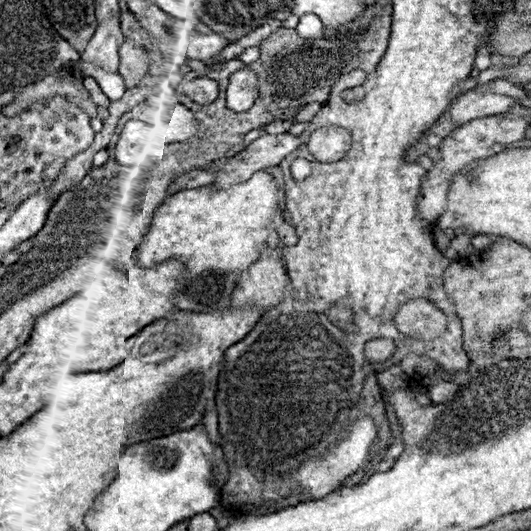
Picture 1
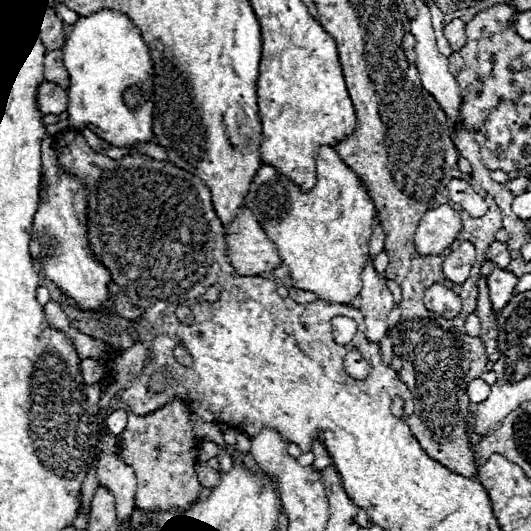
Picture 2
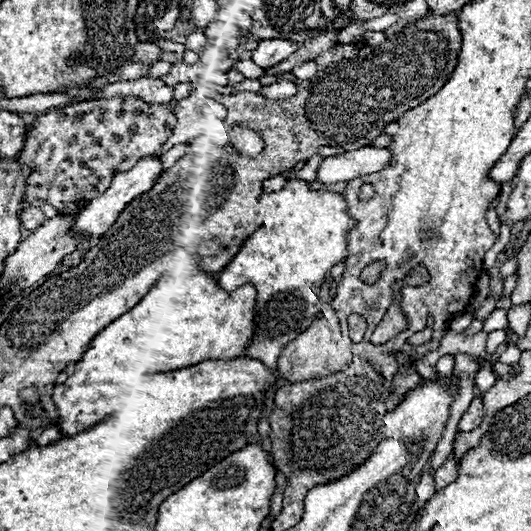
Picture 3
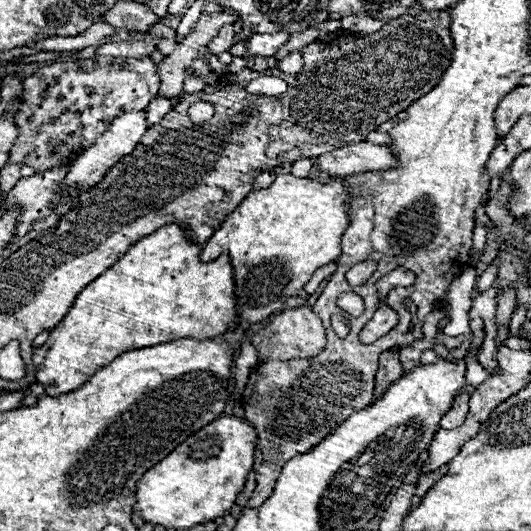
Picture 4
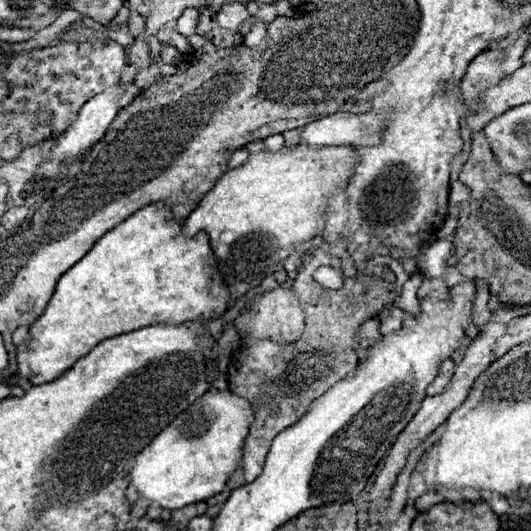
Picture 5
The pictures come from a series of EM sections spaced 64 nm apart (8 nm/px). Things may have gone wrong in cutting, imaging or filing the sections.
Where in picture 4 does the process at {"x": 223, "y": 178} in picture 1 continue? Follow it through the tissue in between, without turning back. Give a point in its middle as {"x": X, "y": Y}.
{"x": 352, "y": 159}

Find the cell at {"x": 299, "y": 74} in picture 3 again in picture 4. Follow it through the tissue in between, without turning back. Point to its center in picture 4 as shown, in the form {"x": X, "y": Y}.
{"x": 293, "y": 63}

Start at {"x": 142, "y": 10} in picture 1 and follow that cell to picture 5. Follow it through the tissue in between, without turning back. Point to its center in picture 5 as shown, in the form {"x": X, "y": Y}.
{"x": 187, "y": 25}

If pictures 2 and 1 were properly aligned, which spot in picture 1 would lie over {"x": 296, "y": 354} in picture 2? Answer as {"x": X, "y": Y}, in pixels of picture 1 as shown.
{"x": 345, "y": 206}

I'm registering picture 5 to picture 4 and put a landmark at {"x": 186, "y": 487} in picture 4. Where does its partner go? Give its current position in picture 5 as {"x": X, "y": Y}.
{"x": 175, "y": 469}

